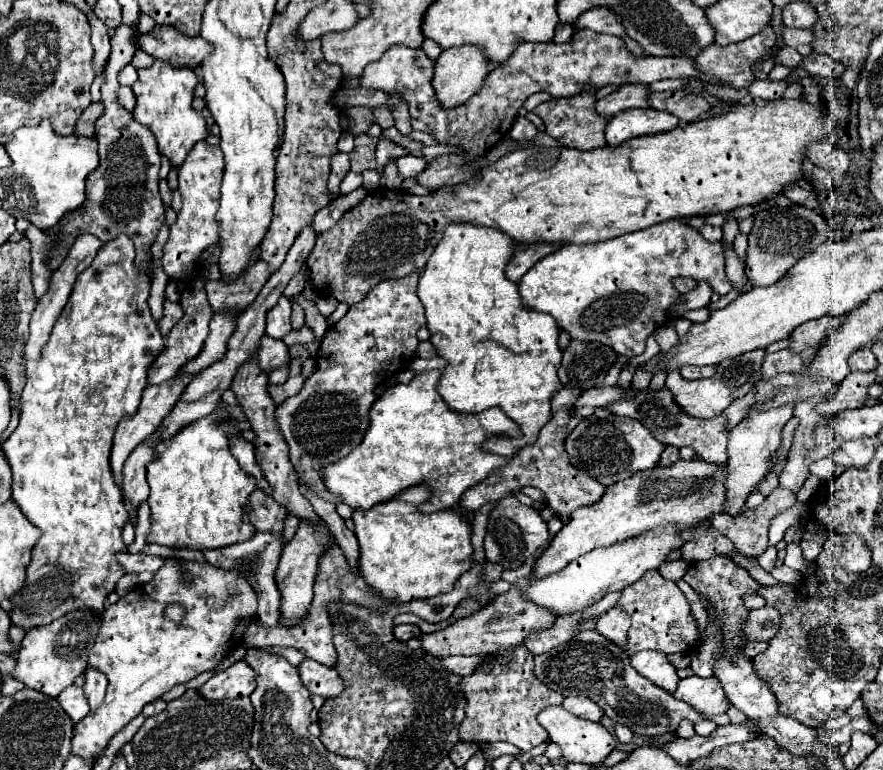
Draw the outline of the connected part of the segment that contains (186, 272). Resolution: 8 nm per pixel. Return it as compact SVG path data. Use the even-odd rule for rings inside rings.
M200 141L188 153L186 161L178 171L178 189L182 193L182 209L178 211L176 223L170 227L170 237L164 245L164 255L160 259L164 273L172 281L188 281L192 271L198 271L198 261L202 253L220 243L220 223L216 221L218 199L220 199L220 181L224 171L222 149Z

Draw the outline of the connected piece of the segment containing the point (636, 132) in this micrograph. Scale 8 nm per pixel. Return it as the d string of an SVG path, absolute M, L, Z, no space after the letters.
M630 109L624 113L618 113L608 121L606 125L606 143L616 147L628 139L642 137L642 135L654 135L672 131L678 125L678 119L664 111L654 109Z

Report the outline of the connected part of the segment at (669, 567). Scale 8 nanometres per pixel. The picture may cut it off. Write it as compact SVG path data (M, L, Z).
M664 561L664 565L660 565L658 567L658 571L660 571L660 575L664 577L664 579L670 579L670 581L680 581L682 579L682 575L686 573L686 567L688 567L688 563L686 561Z

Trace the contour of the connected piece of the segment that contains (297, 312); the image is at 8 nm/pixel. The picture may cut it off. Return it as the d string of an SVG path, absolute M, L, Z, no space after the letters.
M290 299L290 301L292 301L292 327L300 329L304 325L304 309L296 299Z

